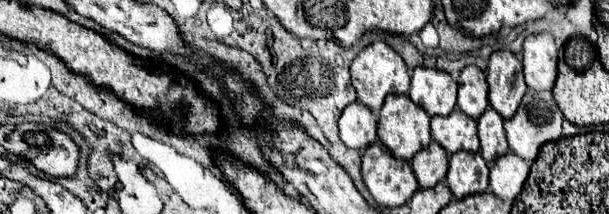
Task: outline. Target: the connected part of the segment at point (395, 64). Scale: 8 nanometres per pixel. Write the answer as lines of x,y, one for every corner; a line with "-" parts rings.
383,40
369,44
359,52
359,56
351,64
351,80
357,90
357,100
371,108
371,112
379,112
387,94
405,94
409,90
409,70
403,58
391,50

